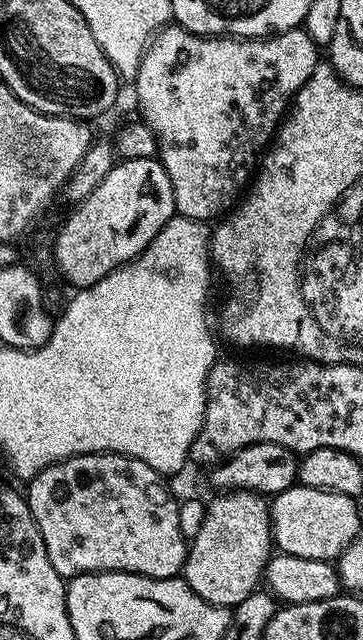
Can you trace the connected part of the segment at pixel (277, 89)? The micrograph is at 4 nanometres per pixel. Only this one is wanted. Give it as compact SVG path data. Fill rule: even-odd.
M171 22L160 28L151 37L150 44L143 52L141 66L135 75L133 87L135 87L135 96L139 99L140 113L138 112L138 115L144 124L154 130L155 137L159 139L157 159L169 174L169 182L173 186L175 210L178 215L211 222L222 217L240 199L241 193L248 187L265 149L272 143L291 101L295 99L297 90L301 90L301 86L305 86L305 82L309 82L309 74L313 74L313 70L321 62L319 52L321 52L320 45L315 44L313 38L309 38L309 34L303 31L302 27L290 28L288 32L277 32L262 38L236 38L234 36L194 36L180 24Z

